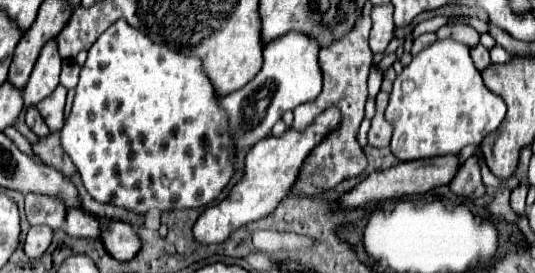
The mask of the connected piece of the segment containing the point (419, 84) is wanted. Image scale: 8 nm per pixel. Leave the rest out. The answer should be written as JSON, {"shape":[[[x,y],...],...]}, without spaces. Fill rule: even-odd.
{"shape":[[[436,40],[416,58],[412,58],[412,62],[402,70],[402,74],[394,82],[394,90],[390,92],[390,102],[386,108],[386,118],[394,128],[390,150],[400,162],[458,154],[464,146],[480,146],[484,136],[496,130],[504,116],[504,98],[500,98],[500,94],[492,94],[492,90],[484,86],[480,70],[476,70],[470,58],[468,46],[456,40]]]}

